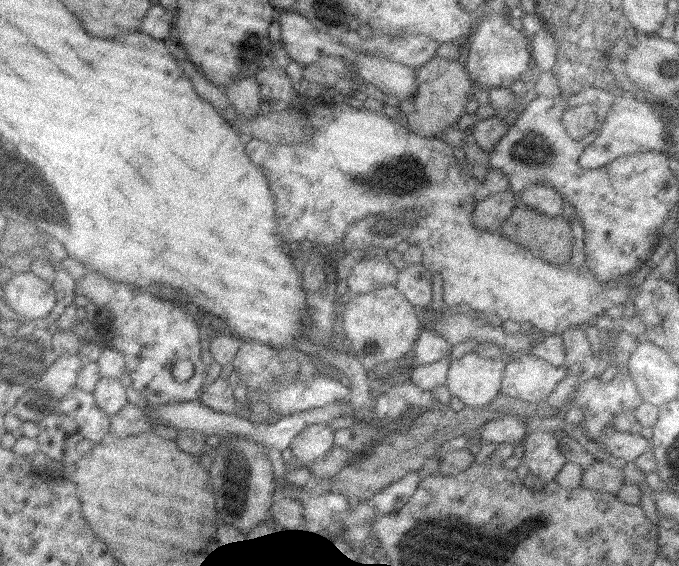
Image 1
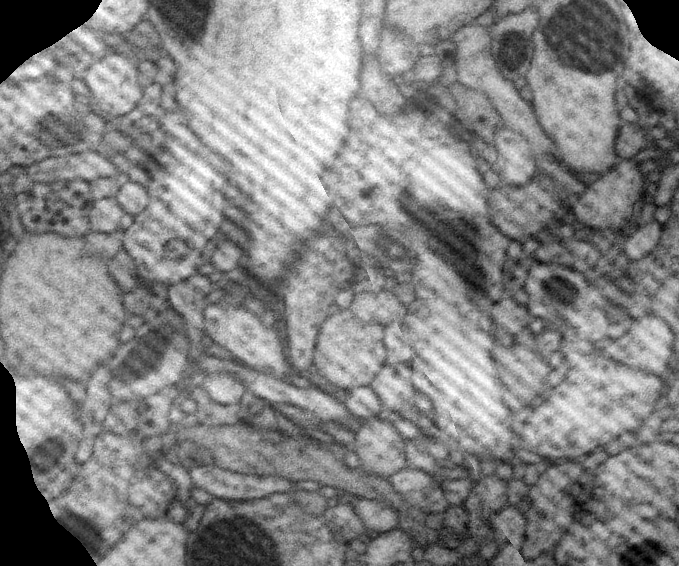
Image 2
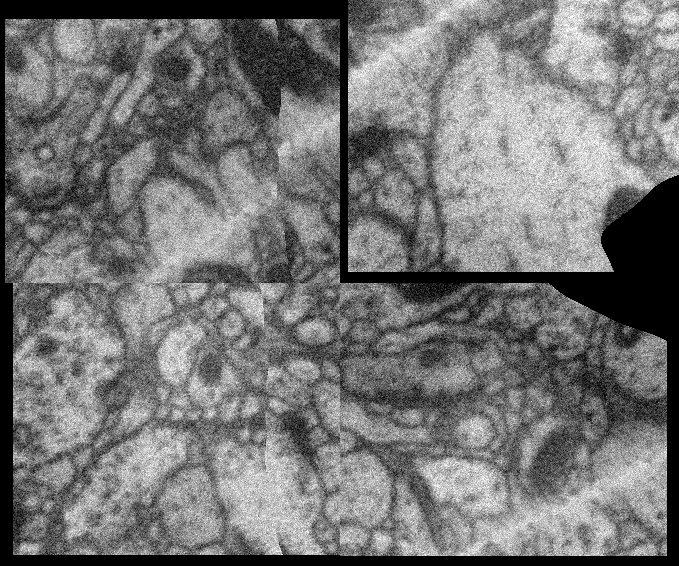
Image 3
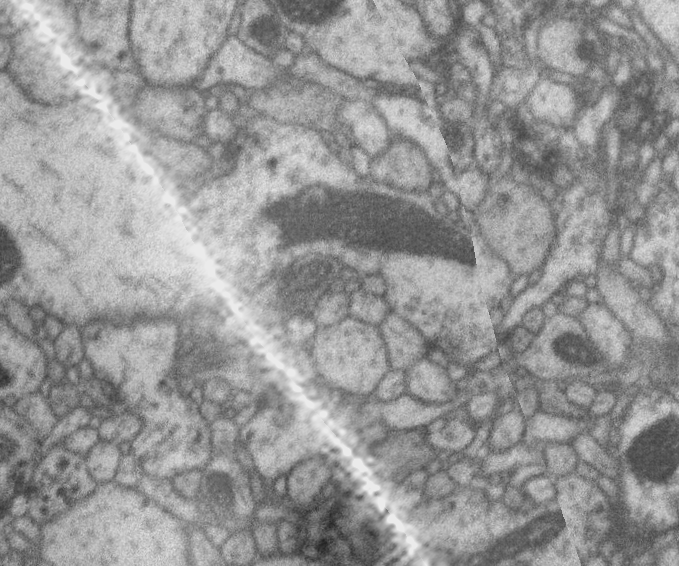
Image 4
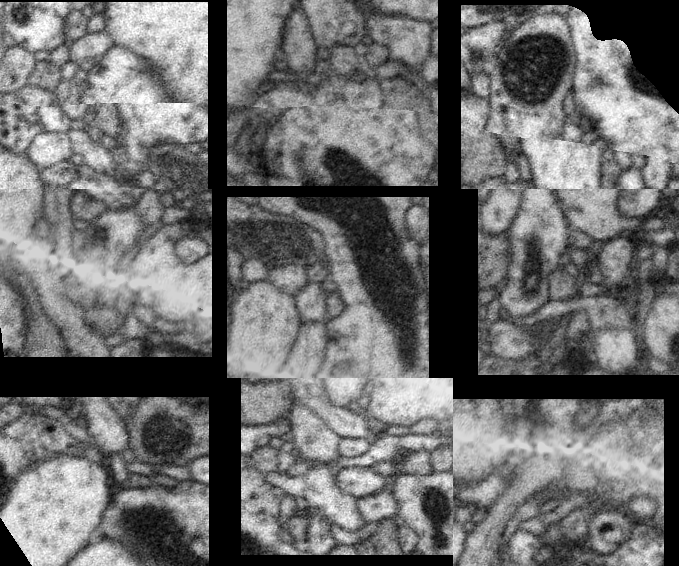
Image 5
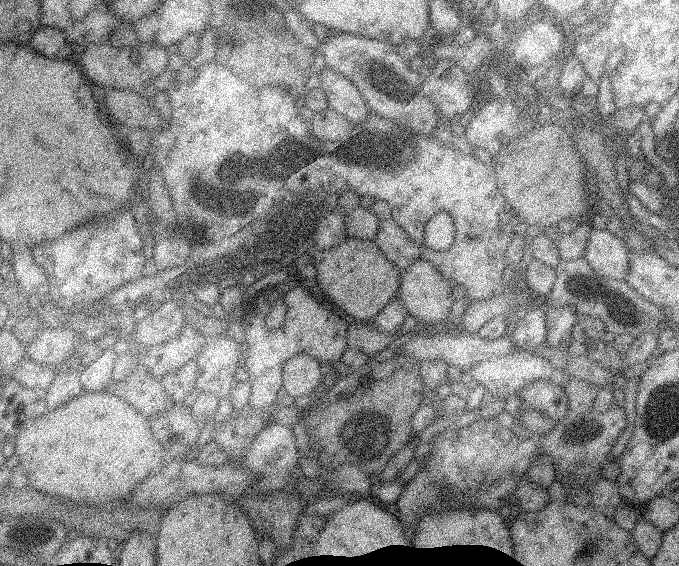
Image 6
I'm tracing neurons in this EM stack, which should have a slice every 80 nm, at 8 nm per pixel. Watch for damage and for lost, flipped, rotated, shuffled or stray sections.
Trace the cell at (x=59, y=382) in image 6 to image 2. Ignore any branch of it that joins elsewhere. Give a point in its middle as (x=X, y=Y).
(x=106, y=214)

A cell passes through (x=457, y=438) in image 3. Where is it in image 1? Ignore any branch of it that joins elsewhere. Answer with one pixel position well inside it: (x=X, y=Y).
(x=309, y=447)

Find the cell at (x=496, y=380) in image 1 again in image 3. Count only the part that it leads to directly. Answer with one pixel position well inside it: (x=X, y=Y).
(x=339, y=410)

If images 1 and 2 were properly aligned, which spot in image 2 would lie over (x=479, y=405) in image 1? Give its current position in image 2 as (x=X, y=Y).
(x=366, y=480)

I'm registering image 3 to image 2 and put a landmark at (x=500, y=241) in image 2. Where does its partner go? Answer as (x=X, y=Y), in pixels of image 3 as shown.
(x=235, y=94)

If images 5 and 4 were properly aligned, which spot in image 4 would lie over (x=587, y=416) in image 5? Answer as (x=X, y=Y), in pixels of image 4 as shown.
(x=582, y=113)

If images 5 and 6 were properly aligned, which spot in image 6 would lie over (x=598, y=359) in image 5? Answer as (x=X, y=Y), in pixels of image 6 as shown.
(x=554, y=64)

